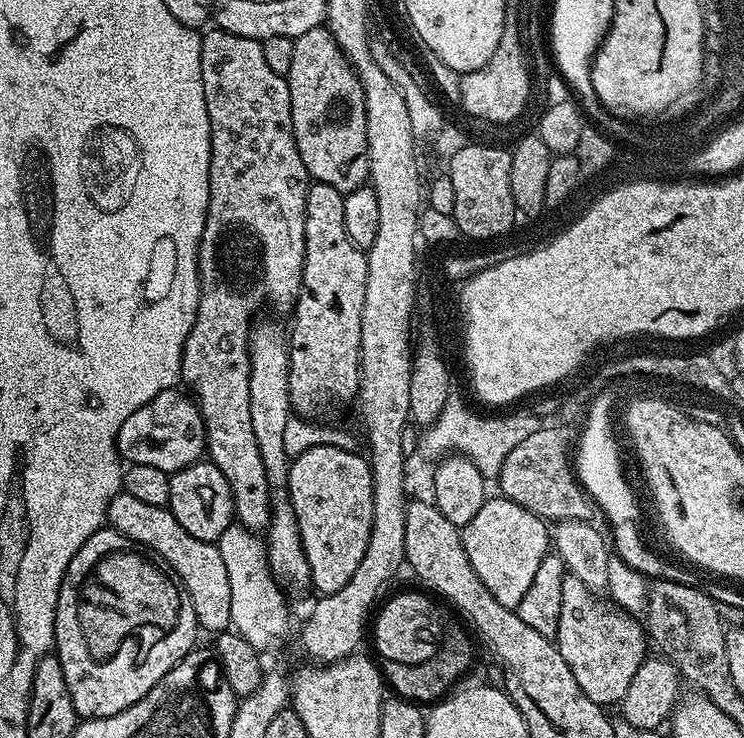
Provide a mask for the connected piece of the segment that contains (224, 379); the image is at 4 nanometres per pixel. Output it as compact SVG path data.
M219 30L204 32L200 37L200 69L204 83L204 97L206 110L212 123L212 161L210 162L210 202L206 210L206 222L200 239L200 301L198 314L188 341L184 343L182 366L180 367L181 381L189 384L191 395L195 397L200 406L200 413L204 419L206 433L206 456L218 470L222 470L222 478L230 482L230 494L234 498L236 507L235 519L245 528L257 534L267 529L272 517L272 491L266 478L266 470L262 466L262 453L258 450L258 438L254 438L254 426L250 422L250 362L248 361L248 337L254 327L252 315L263 304L272 308L291 309L295 305L300 287L302 286L302 270L304 269L304 255L306 254L306 198L310 177L302 158L298 154L296 139L292 133L292 107L290 106L290 90L285 77L274 74L270 70L266 58L262 55L262 46L259 40L238 38L238 34L230 34Z

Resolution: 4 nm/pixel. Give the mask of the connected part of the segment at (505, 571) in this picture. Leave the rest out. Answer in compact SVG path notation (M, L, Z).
M485 499L482 510L478 510L478 514L463 525L460 537L481 589L494 594L502 606L516 608L530 582L534 582L534 574L542 558L549 555L550 528L539 516L518 506L518 502L495 499Z

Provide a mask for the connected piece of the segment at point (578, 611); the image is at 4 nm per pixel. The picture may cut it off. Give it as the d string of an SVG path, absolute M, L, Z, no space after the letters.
M568 574L562 582L562 614L558 618L558 630L554 637L556 649L566 658L574 682L582 686L582 694L590 702L601 706L619 705L630 681L638 674L638 666L649 655L649 637L646 628L635 615L623 611L611 603L603 604L597 593L588 589L581 579Z

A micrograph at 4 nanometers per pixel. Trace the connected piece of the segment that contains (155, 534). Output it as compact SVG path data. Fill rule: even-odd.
M123 490L110 502L106 524L118 534L157 552L166 558L166 562L170 562L174 574L178 574L182 586L186 586L186 594L190 594L190 606L194 606L196 623L203 631L205 628L209 634L215 634L225 631L231 625L230 578L226 575L219 547L213 541L199 540L194 538L194 534L186 534L178 518L174 518L174 514L167 508L150 506Z

